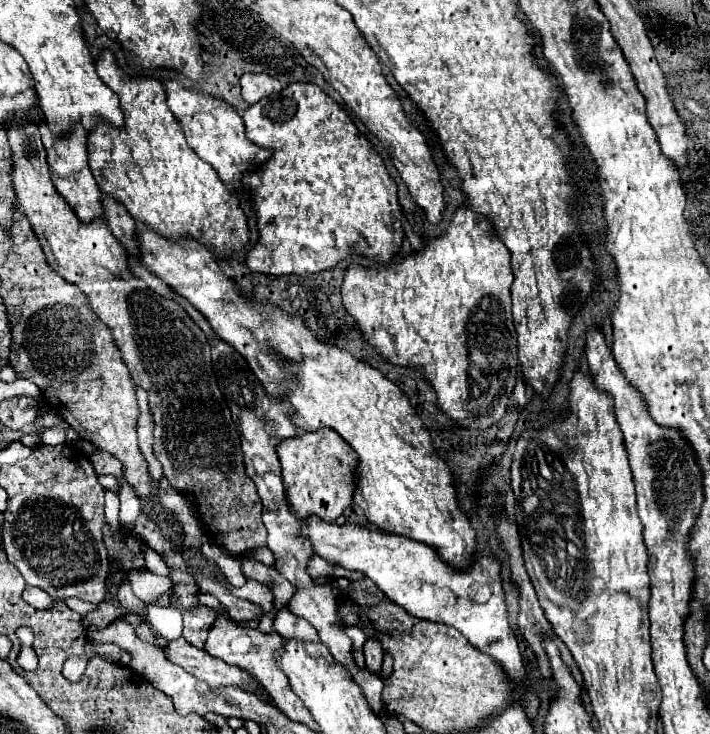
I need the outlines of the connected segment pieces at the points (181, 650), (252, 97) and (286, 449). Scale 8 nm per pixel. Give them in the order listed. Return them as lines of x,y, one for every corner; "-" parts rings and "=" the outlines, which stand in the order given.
183,637
169,641
165,647
165,657
171,663
181,665
187,673
207,681
209,685
237,685
241,689
245,689
247,693
257,695
259,699
267,701
267,693
259,693
253,687
247,685
249,681
249,673
235,667
235,665
227,665
225,661
219,661
217,657
211,657
209,653
205,653
203,649
195,649
193,645
189,645
=
245,73
239,79
239,85
241,85
241,97
249,105
255,105
255,101
261,101
263,97
271,93
279,93
279,89
283,89
283,85
275,77
269,77
265,73
259,73
259,75
=
331,429
315,433
303,433
293,439
285,439
277,447
277,455
283,467
283,481
287,503
297,517
321,517
327,523
335,523
337,517
353,505
355,493
355,467
359,463
357,453

